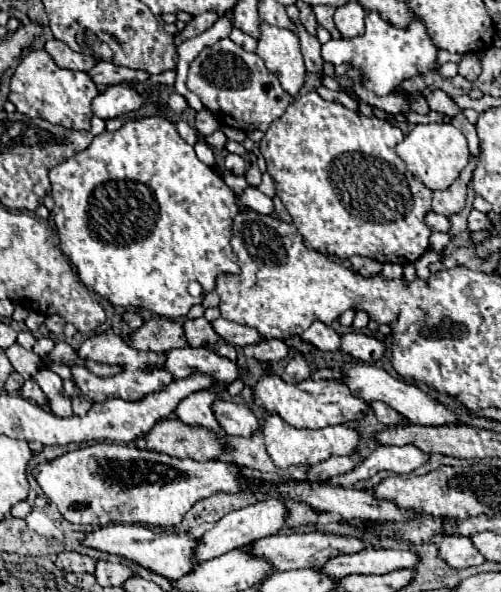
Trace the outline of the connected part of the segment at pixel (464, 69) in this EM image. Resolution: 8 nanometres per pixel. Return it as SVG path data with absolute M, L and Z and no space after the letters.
M465 55L463 61L459 63L459 73L467 79L467 81L477 81L479 73L481 73L481 65L479 59L475 55Z

